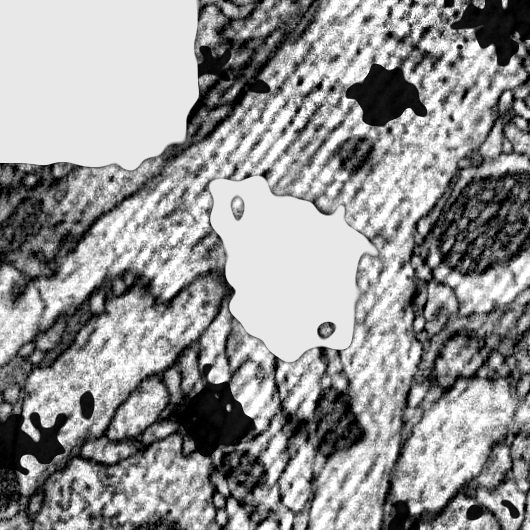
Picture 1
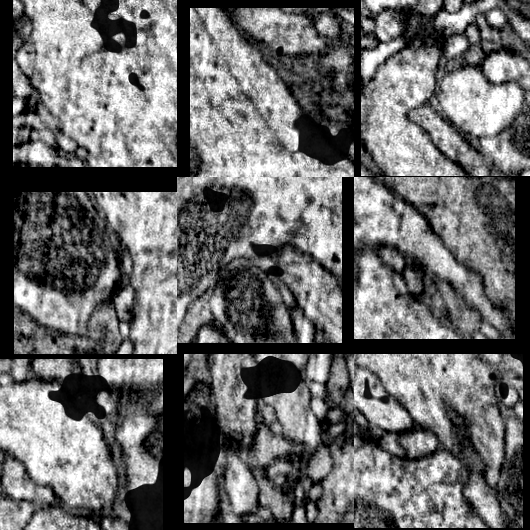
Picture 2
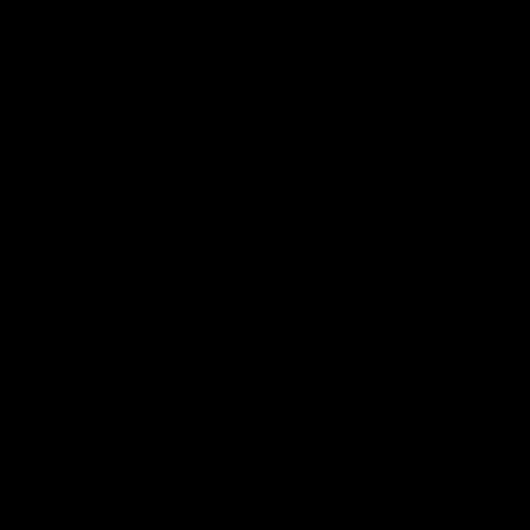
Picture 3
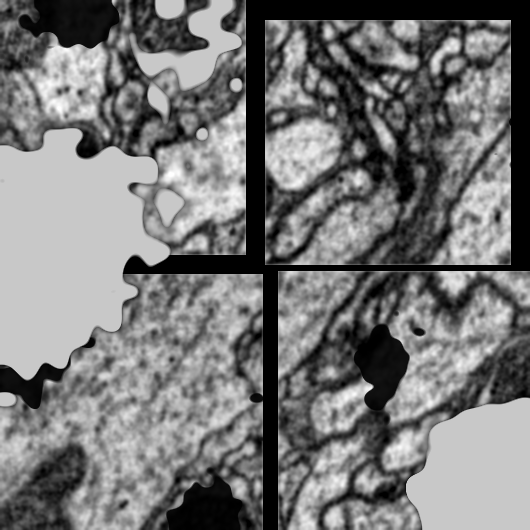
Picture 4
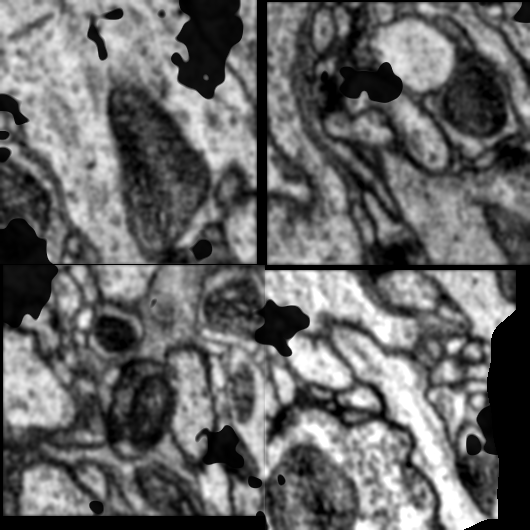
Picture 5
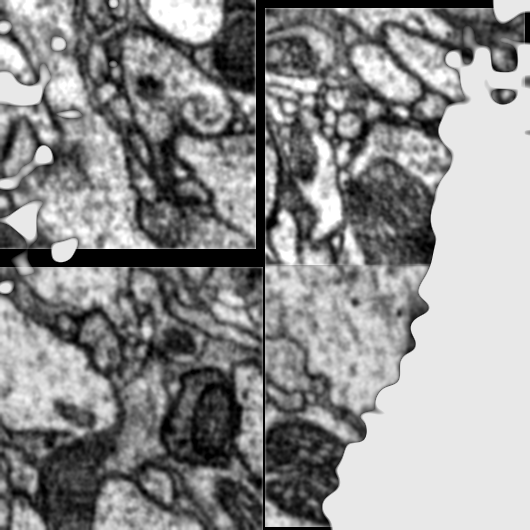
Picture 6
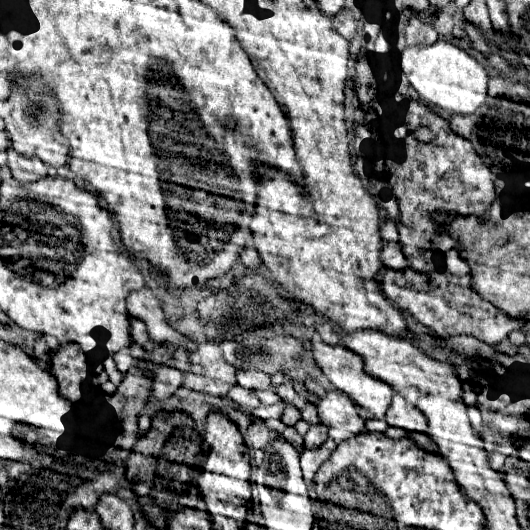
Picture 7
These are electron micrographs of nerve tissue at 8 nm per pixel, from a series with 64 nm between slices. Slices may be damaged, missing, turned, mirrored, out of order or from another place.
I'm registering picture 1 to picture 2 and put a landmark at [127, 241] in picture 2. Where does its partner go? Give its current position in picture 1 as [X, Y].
[415, 227]

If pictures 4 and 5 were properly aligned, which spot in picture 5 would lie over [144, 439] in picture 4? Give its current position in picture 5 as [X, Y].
[53, 90]

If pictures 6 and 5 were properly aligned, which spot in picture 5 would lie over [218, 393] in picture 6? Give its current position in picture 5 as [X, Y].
[154, 388]

